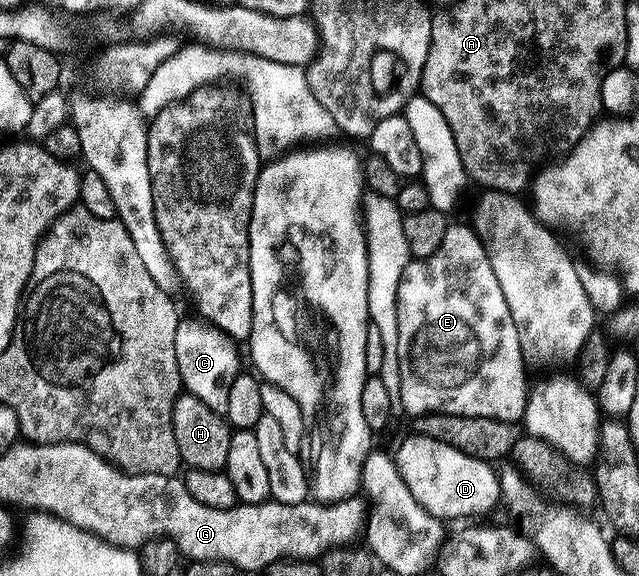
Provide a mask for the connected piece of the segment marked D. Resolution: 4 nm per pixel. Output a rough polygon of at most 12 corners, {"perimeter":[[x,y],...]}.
{"perimeter":[[408,434],[394,452],[410,494],[433,518],[501,503],[489,461]]}

